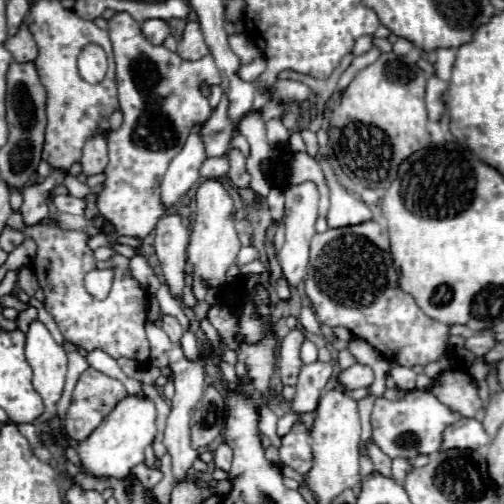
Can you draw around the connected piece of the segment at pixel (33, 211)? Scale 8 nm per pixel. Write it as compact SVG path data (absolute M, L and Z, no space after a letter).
M53 171L51 177L45 179L43 183L37 183L37 185L23 189L21 215L23 215L25 225L37 225L49 217L49 207L45 205L45 193L55 189L57 185L61 185L63 179L65 179L63 171Z

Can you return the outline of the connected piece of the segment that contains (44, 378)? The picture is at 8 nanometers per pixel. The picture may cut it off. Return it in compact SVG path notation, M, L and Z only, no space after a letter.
M33 321L27 331L25 359L33 369L33 389L41 395L45 403L45 413L39 421L49 421L57 417L55 405L63 393L65 373L67 373L67 353L55 343L47 327Z

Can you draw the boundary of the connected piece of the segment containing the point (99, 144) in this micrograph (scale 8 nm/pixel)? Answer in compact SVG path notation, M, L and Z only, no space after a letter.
M99 131L97 137L87 141L85 147L83 147L83 159L81 159L83 175L91 177L91 175L97 175L97 173L103 173L107 161L109 161L107 159L107 141L103 139L103 135Z

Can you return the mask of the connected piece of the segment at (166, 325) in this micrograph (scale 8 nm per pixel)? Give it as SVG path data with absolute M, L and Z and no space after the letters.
M163 315L163 319L161 319L161 327L163 327L165 333L169 335L169 339L175 341L175 343L179 343L181 335L185 333L185 329L181 327L181 323L179 323L173 315Z

